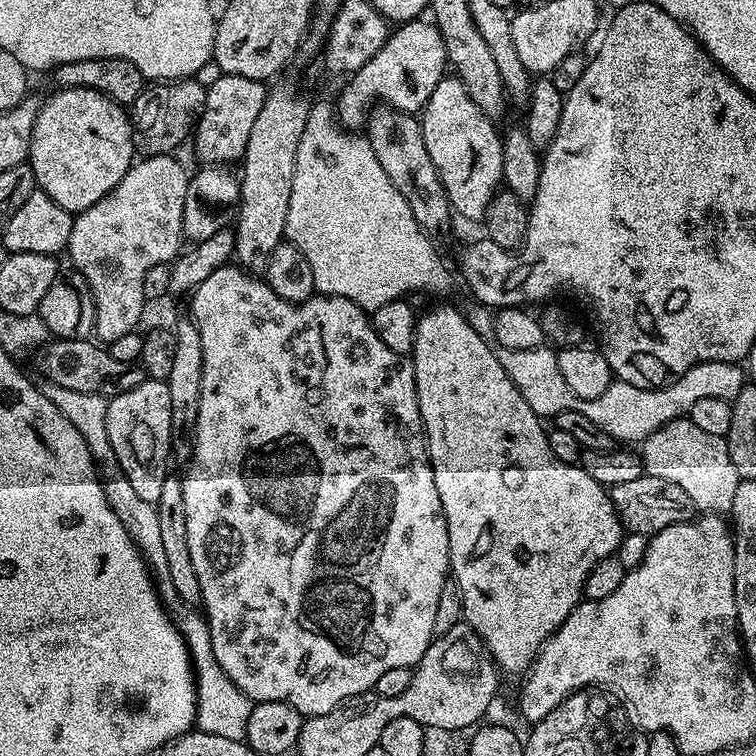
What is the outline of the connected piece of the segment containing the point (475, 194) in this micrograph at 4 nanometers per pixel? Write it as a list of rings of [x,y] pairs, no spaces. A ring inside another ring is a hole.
[[[445,75],[434,86],[428,105],[419,117],[422,138],[426,138],[426,151],[434,162],[440,181],[448,191],[448,203],[457,217],[464,220],[483,221],[490,202],[501,187],[502,146],[501,133],[496,133],[497,125],[470,98],[466,86],[455,75]]]

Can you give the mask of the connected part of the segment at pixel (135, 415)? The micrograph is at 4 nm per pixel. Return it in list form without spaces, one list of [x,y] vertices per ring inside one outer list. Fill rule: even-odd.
[[[145,378],[134,390],[111,397],[106,410],[106,434],[110,446],[114,446],[118,466],[122,466],[122,474],[126,474],[138,498],[156,505],[158,498],[162,498],[162,482],[170,474],[168,456],[173,455],[168,381]]]

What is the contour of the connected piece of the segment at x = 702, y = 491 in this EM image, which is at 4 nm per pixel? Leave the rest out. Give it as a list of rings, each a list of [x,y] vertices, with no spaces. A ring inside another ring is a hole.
[[[687,418],[672,420],[647,436],[638,455],[644,462],[644,471],[655,478],[664,478],[684,490],[690,501],[704,514],[728,514],[734,506],[734,490],[741,479],[730,458],[727,439],[718,434],[706,434]]]

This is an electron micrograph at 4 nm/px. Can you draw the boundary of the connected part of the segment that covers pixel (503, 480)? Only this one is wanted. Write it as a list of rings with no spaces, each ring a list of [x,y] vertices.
[[[448,302],[436,303],[440,304],[434,305],[432,309],[429,307],[423,313],[425,316],[421,315],[417,319],[410,359],[414,366],[418,406],[424,419],[424,437],[428,439],[428,457],[434,470],[434,486],[438,486],[438,498],[442,498],[442,510],[446,514],[450,542],[448,551],[450,572],[458,582],[462,594],[463,619],[480,636],[480,643],[488,647],[496,667],[504,674],[508,672],[524,674],[532,667],[536,655],[544,643],[552,637],[552,633],[556,632],[562,626],[562,622],[566,622],[566,618],[580,605],[584,583],[590,570],[594,570],[594,566],[598,566],[602,558],[615,553],[626,529],[612,504],[609,489],[594,482],[594,478],[590,478],[590,474],[586,474],[586,470],[579,464],[567,464],[554,459],[554,450],[550,450],[548,445],[548,432],[540,425],[543,424],[541,417],[537,416],[534,410],[530,410],[530,402],[522,398],[518,386],[514,386],[510,374],[506,374],[502,362],[498,362],[496,348],[484,340],[482,334],[475,332],[474,326],[470,326],[470,322],[459,307],[444,304]]]

